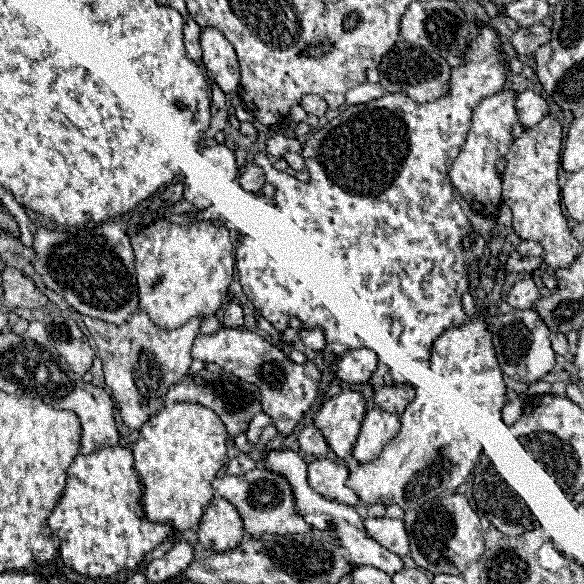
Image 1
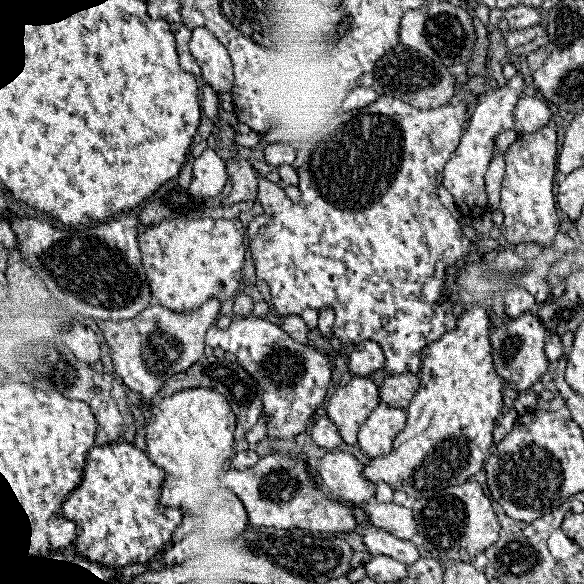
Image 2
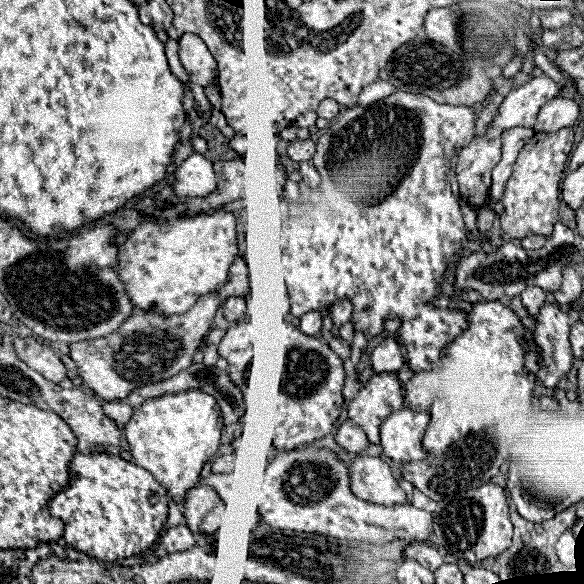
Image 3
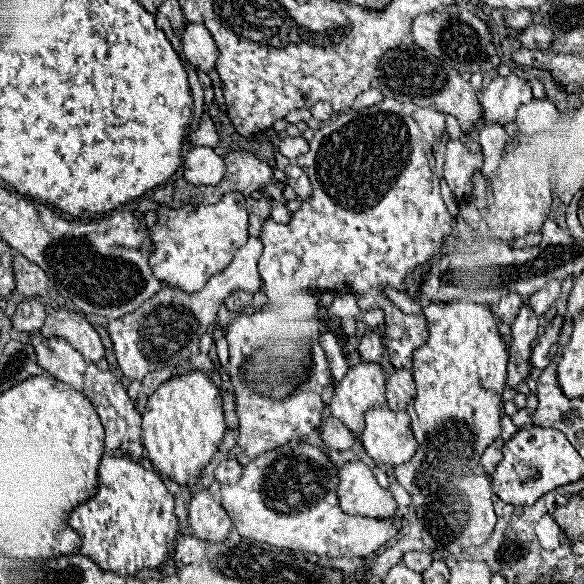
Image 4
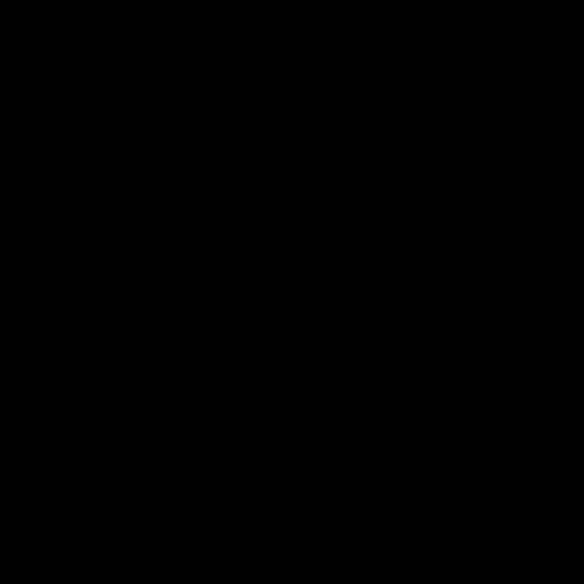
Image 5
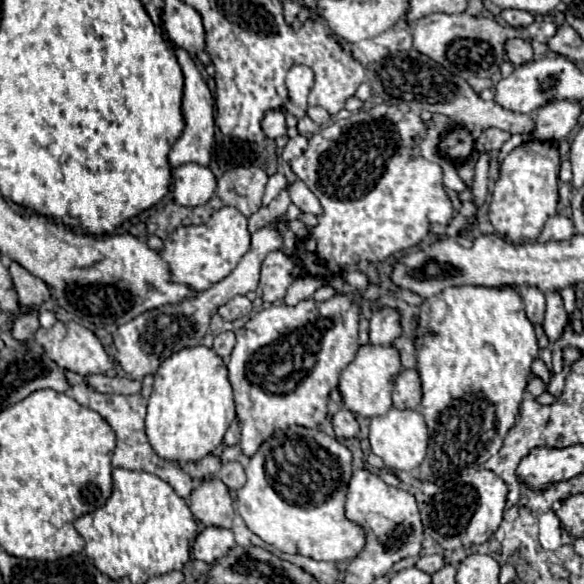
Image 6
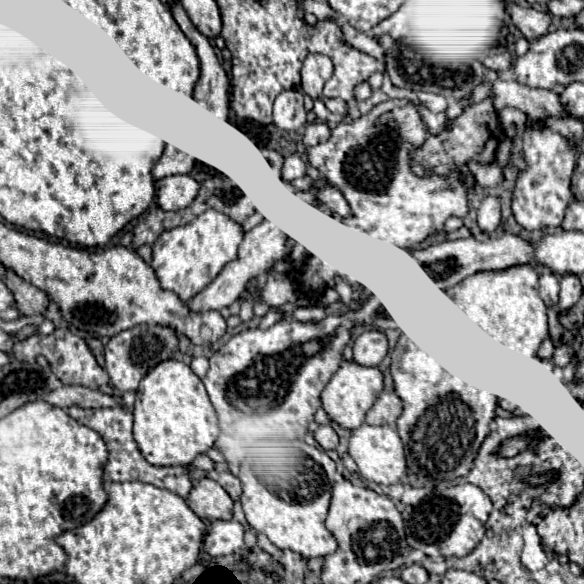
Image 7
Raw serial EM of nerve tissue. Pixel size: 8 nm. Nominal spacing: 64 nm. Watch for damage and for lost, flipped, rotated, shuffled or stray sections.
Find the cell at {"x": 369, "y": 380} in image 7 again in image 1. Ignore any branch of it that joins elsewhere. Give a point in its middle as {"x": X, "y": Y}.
{"x": 341, "y": 418}

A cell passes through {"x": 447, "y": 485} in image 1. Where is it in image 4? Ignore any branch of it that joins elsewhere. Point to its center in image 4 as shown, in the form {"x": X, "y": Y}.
{"x": 459, "y": 378}

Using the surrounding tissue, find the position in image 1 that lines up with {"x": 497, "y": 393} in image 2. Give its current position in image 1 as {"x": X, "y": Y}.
{"x": 505, "y": 385}

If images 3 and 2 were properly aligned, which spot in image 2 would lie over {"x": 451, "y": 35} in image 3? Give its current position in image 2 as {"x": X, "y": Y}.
{"x": 426, "y": 39}

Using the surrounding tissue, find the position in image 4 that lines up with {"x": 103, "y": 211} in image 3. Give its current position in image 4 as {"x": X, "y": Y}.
{"x": 129, "y": 196}

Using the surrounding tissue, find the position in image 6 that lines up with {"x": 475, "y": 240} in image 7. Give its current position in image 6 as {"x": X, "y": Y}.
{"x": 453, "y": 244}

